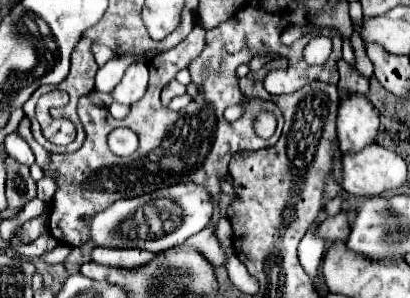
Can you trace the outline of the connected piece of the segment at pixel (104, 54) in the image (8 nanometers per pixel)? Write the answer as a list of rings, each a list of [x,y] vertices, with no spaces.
[[[93,45],[93,53],[95,53],[95,61],[97,61],[97,65],[99,65],[99,67],[101,67],[101,65],[105,65],[107,61],[111,61],[111,59],[115,59],[115,57],[117,57],[111,49],[101,47],[101,45]]]

